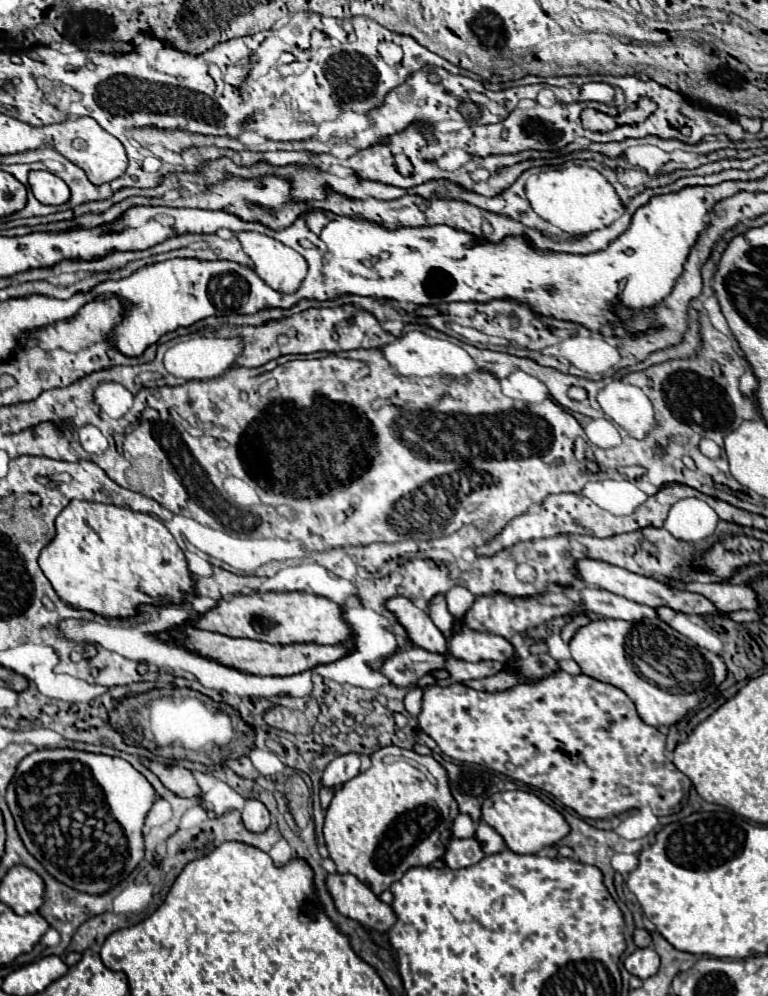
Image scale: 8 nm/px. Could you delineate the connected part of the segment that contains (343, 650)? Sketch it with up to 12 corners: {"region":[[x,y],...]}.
{"region":[[185,626],[187,648],[257,676],[349,656],[351,642],[269,644]]}

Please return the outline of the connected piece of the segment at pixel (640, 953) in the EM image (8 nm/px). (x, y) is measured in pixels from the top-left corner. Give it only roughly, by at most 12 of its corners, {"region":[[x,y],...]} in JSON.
{"region":[[637,948],[625,960],[629,974],[647,980],[659,970],[653,948]]}

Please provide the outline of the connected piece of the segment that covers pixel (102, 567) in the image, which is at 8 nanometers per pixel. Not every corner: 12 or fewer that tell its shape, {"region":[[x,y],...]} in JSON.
{"region":[[73,500],[39,566],[107,620],[185,604],[195,580],[167,526]]}

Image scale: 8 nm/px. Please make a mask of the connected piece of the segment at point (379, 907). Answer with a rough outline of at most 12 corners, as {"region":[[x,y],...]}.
{"region":[[323,859],[339,914],[375,932],[395,918],[363,882]]}

